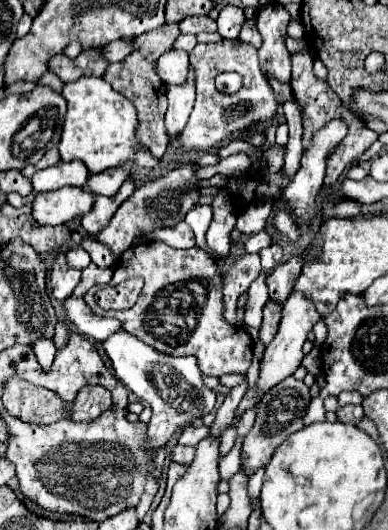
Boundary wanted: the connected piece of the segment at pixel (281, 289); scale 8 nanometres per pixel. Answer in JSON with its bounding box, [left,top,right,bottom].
[266,256,302,302]

